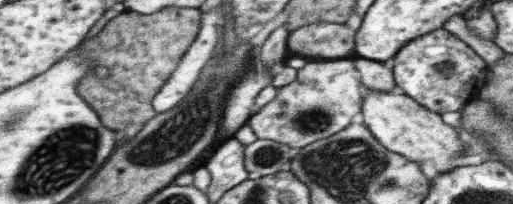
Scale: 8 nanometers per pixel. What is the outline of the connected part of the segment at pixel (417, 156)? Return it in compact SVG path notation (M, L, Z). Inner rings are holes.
M366 89L364 105L360 112L363 117L362 123L376 140L385 146L385 149L408 158L410 163L431 161L437 172L445 173L456 167L453 163L455 158L461 159L464 156L462 149L466 145L457 137L456 129L445 124L440 114L421 106L405 93L394 95L387 91Z

